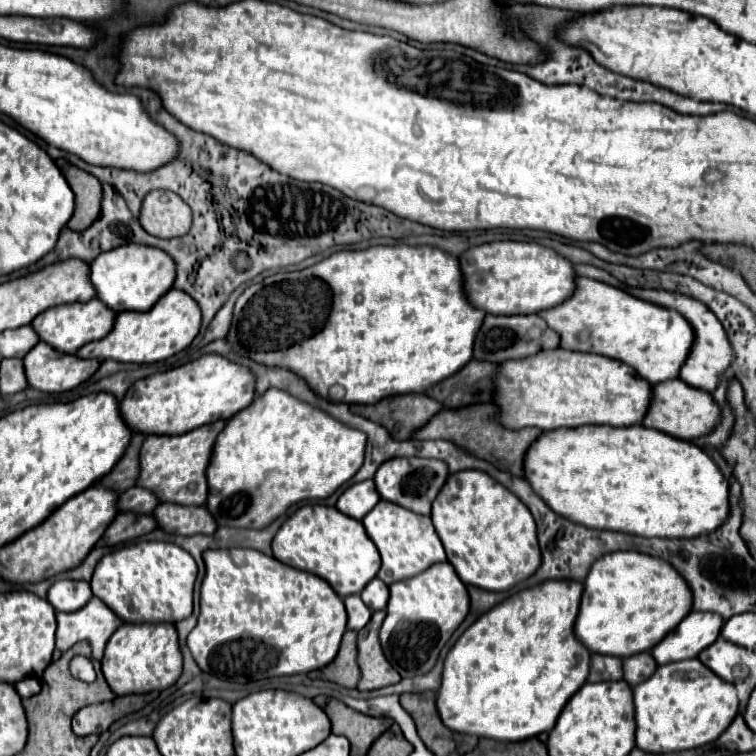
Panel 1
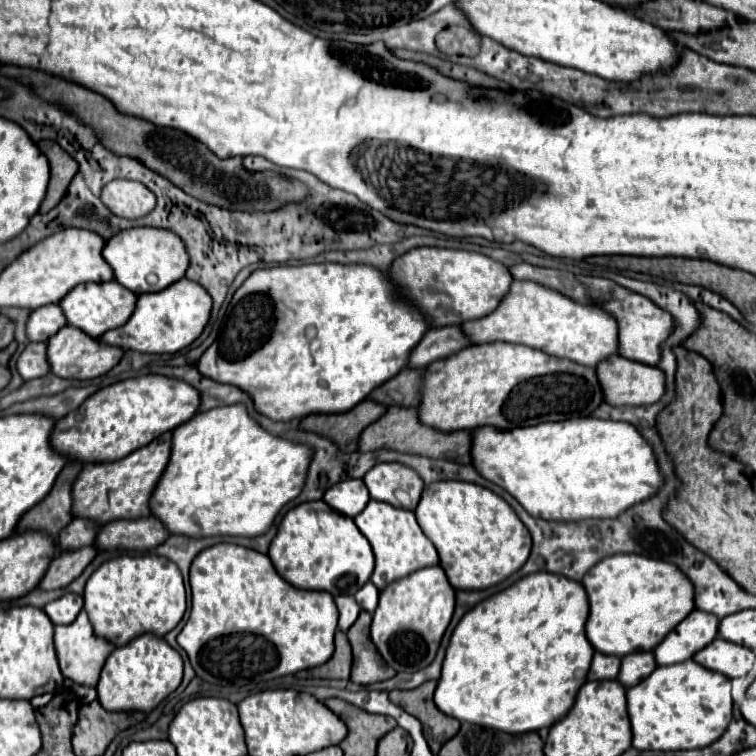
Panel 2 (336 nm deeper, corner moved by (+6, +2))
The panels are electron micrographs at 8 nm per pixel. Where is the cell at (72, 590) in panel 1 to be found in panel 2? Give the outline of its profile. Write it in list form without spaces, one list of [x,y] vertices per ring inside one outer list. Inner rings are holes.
[[[65,593],[63,597],[49,601],[43,609],[55,625],[69,625],[83,609],[83,597],[77,593]]]

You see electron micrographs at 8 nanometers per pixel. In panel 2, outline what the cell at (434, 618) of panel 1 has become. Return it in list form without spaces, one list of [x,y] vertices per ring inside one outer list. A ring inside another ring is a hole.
[[[437,565],[437,567],[425,567],[421,571],[415,571],[399,581],[393,581],[389,587],[385,587],[379,595],[379,605],[373,613],[373,623],[371,623],[371,639],[377,647],[377,651],[381,653],[381,657],[385,659],[385,663],[389,667],[393,667],[395,671],[421,671],[427,665],[431,665],[431,661],[435,659],[435,653],[439,649],[441,637],[453,617],[453,609],[455,609],[455,589],[449,585],[449,579],[445,577],[445,571]]]

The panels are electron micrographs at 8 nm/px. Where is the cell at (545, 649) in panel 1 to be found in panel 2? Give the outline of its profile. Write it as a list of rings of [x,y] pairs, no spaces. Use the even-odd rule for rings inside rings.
[[[545,571],[477,603],[451,635],[435,705],[459,721],[513,735],[551,727],[571,709],[589,673],[595,649],[585,637],[587,613],[583,585]]]

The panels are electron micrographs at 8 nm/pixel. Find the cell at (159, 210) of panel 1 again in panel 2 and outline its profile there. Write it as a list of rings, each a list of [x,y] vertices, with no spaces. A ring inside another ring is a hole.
[[[115,179],[107,183],[103,187],[101,201],[109,207],[111,213],[123,219],[145,217],[157,205],[157,199],[143,183],[129,179]]]

